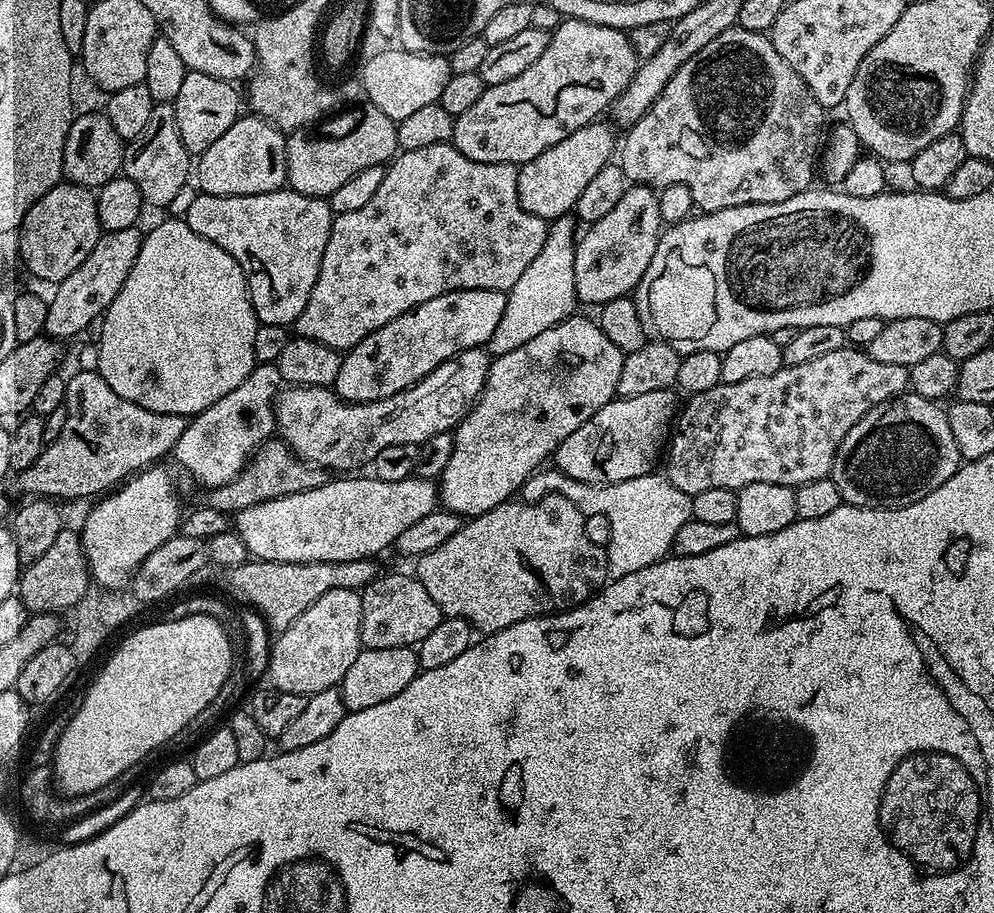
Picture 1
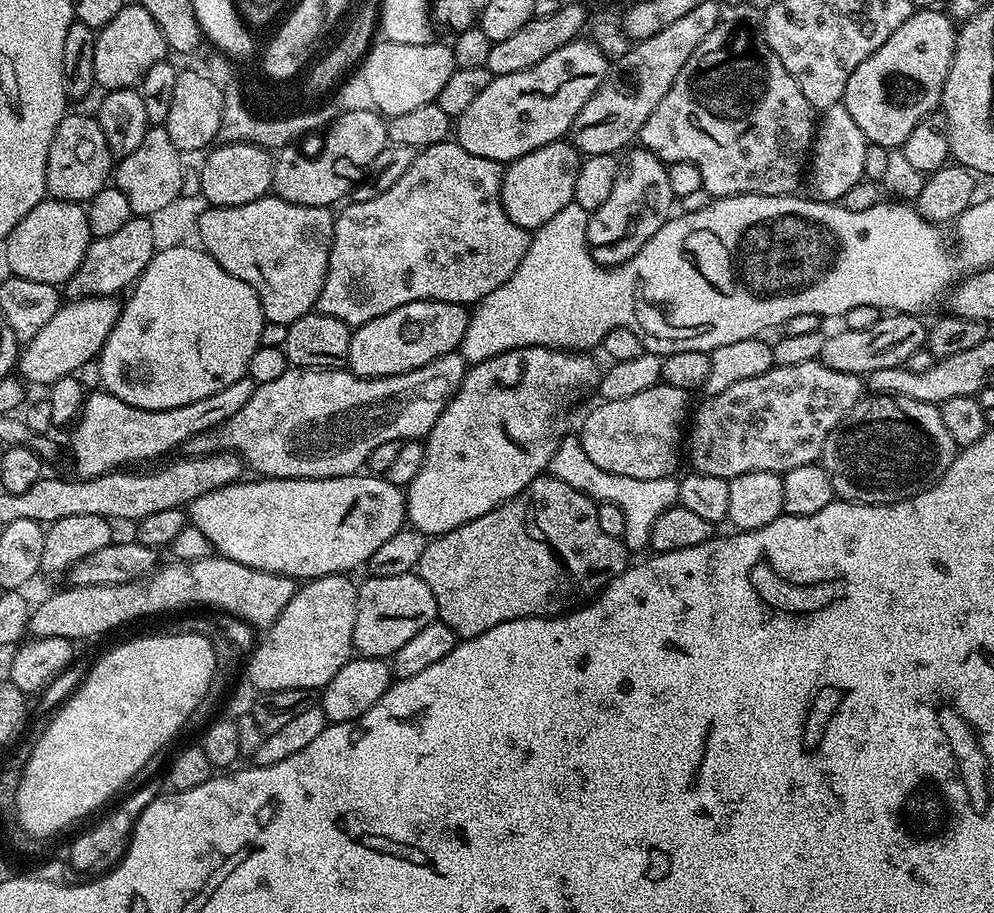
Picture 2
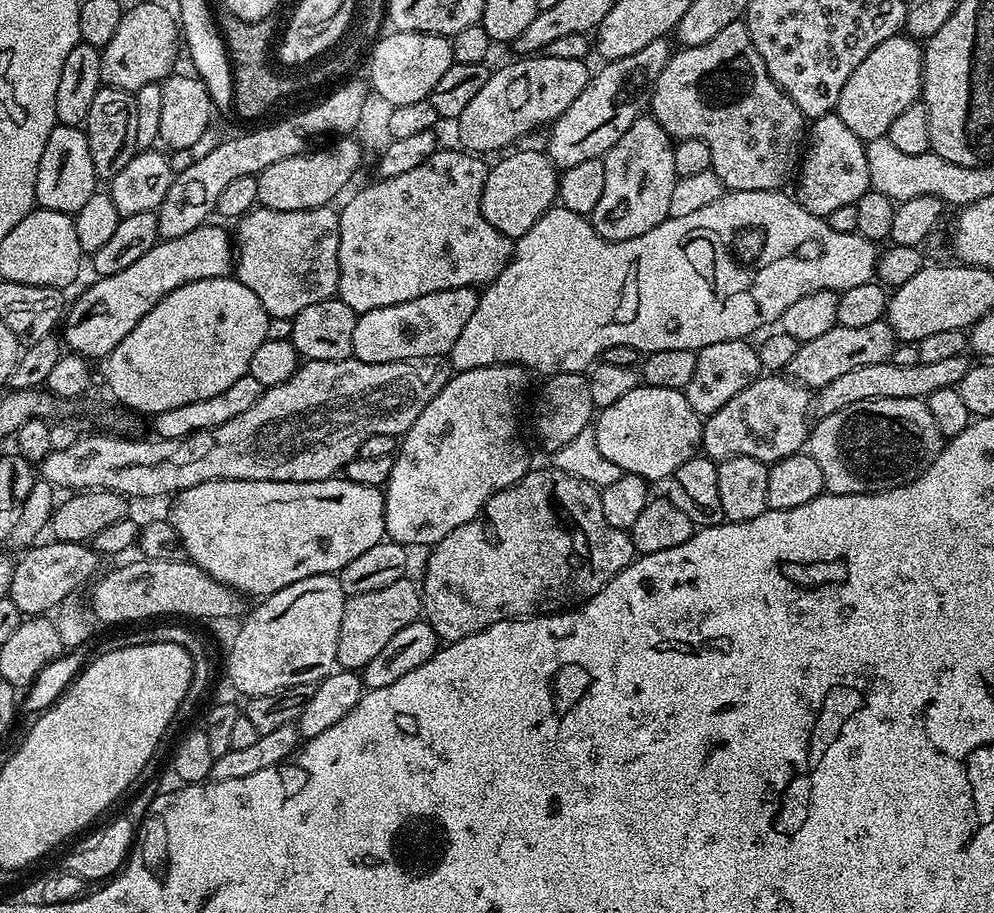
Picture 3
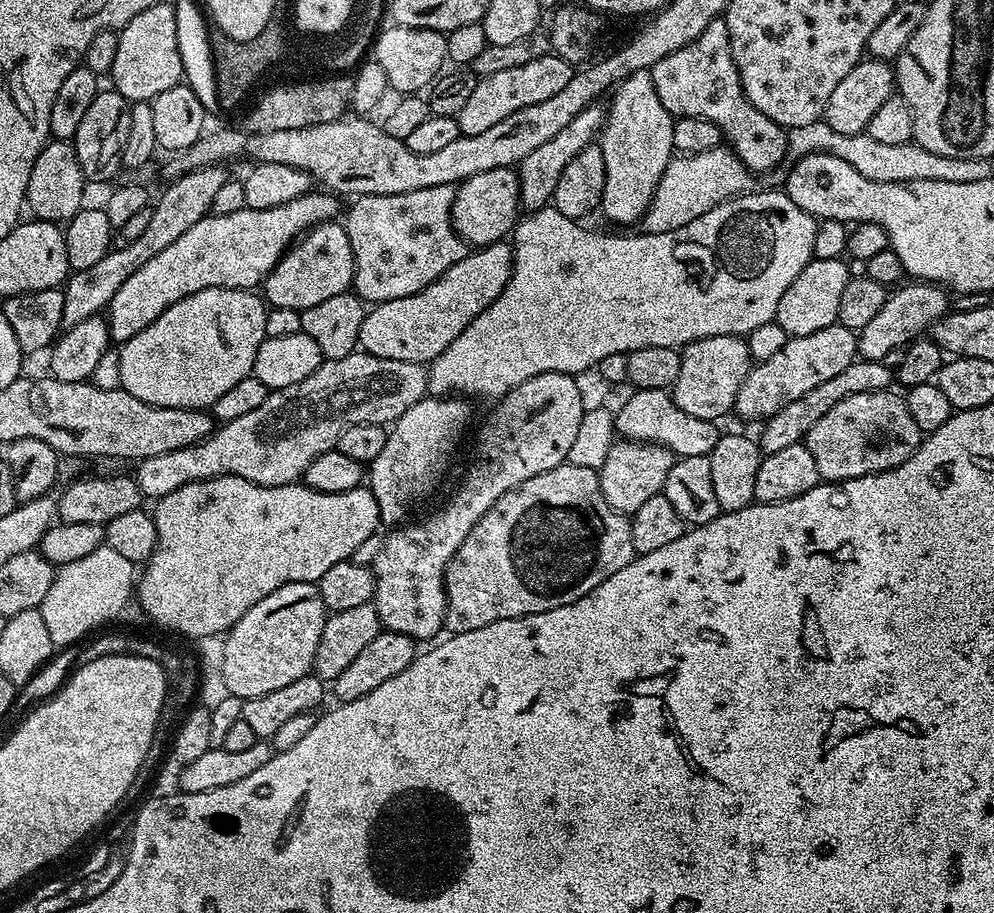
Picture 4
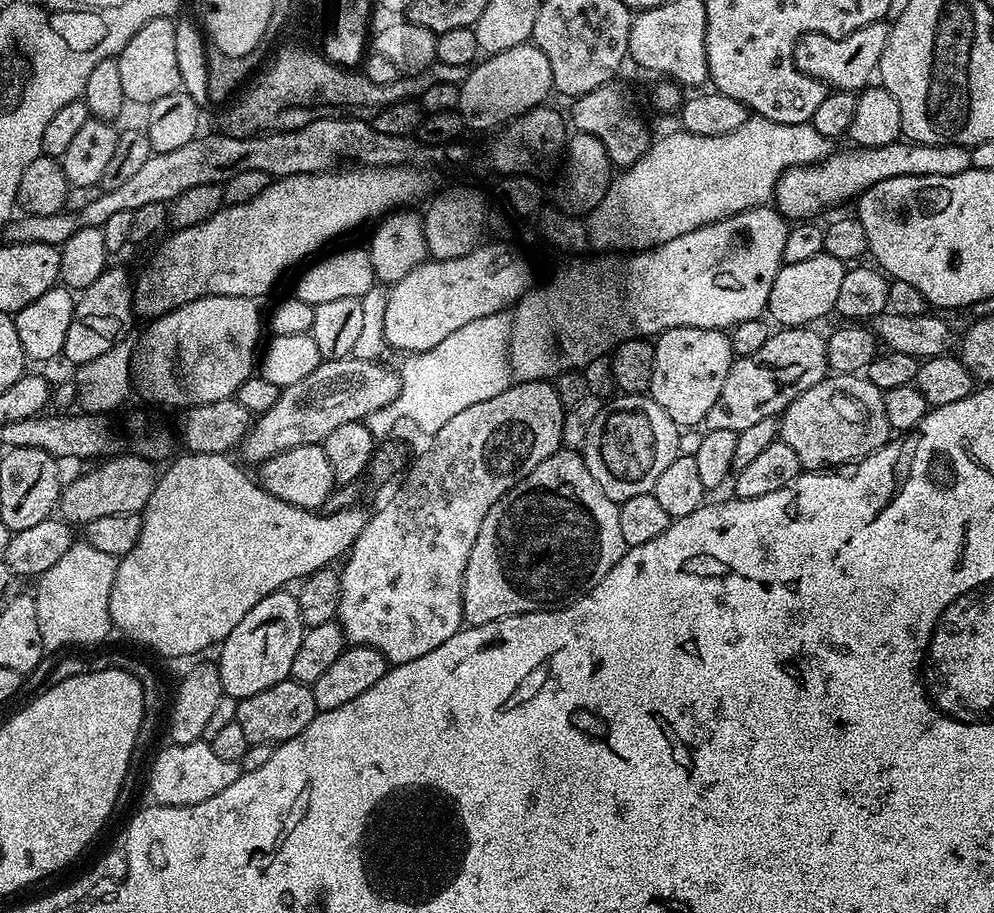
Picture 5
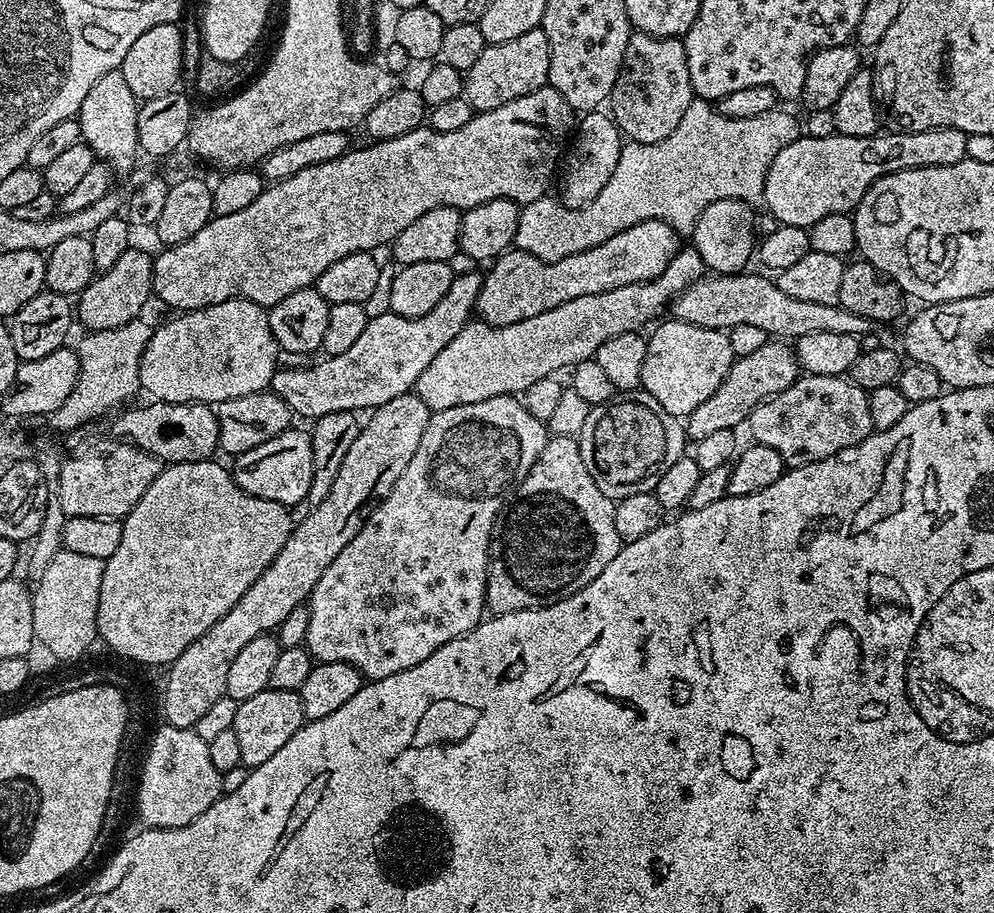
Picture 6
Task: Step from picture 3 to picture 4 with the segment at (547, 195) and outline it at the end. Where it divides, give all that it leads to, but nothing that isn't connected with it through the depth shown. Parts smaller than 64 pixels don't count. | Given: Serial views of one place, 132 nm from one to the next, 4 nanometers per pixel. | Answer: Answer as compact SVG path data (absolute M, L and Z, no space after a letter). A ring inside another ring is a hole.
M499 168L474 174L474 178L466 178L462 183L455 185L455 190L452 229L465 244L473 249L483 248L485 244L498 244L515 228L522 209L520 181L513 169Z

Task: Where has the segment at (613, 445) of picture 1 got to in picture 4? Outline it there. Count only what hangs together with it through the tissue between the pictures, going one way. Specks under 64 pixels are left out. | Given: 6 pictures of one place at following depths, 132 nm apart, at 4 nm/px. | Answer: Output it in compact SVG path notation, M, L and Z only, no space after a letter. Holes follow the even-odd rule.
M642 388L631 393L633 396L619 409L615 409L616 432L625 441L641 444L660 444L669 448L673 457L708 456L719 442L722 432L711 420L694 418L694 414L686 414L686 410L678 410L671 395L665 389L650 390Z

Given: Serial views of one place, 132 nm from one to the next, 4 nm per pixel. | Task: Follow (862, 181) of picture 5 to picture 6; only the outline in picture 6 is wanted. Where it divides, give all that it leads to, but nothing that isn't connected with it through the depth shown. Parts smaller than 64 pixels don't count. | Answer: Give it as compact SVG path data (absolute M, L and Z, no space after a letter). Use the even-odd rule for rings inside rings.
M931 128L929 132L881 130L874 136L850 138L834 135L830 138L814 138L801 134L790 146L782 146L770 162L770 170L764 183L763 203L768 203L773 221L811 228L814 222L822 222L826 214L851 213L862 202L866 190L878 178L902 170L950 166L966 159L968 136L953 128Z

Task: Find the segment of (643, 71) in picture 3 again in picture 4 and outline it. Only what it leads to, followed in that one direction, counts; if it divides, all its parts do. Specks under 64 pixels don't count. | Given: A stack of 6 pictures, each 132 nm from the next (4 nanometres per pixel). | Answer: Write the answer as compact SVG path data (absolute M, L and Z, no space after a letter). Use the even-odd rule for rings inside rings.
M597 102L586 106L570 126L562 129L562 134L554 134L550 142L538 146L538 150L526 154L518 165L518 179L520 181L520 206L525 213L537 212L540 208L547 208L552 204L552 195L558 186L558 178L562 178L562 170L566 170L566 162L574 158L587 144L593 143L601 134L604 127L606 108L603 103Z

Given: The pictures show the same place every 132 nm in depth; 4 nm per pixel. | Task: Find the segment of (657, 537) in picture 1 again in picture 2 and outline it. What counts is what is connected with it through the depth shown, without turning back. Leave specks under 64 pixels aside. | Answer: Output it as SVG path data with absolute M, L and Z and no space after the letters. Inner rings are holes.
M576 434L565 435L558 450L554 450L554 458L550 458L548 472L594 501L618 506L626 518L622 539L632 550L649 547L648 539L650 530L654 530L654 522L658 522L658 516L666 509L673 508L680 499L680 485L672 476L663 476L657 480L626 478L626 474L610 474L610 470L602 470L602 466L594 466L594 462L586 458L586 450Z

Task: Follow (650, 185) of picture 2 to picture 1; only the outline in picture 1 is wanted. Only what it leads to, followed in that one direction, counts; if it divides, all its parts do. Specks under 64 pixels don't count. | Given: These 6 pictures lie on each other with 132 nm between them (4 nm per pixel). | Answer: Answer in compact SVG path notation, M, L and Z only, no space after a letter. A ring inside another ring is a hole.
M631 185L609 214L581 233L574 258L575 290L579 303L599 306L635 291L654 256L664 226L657 198L658 194L647 185Z

